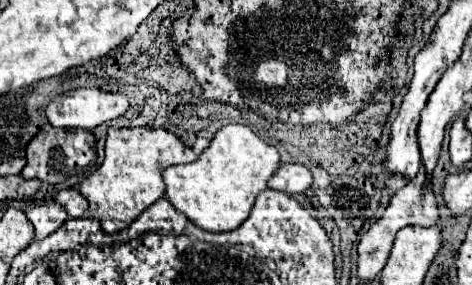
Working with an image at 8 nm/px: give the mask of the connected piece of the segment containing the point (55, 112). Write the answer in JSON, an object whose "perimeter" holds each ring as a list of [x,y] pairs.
{"perimeter":[[[77,88],[69,90],[65,94],[55,96],[49,106],[47,106],[47,120],[55,128],[83,128],[83,130],[93,130],[95,126],[109,122],[113,118],[119,118],[125,114],[129,108],[129,100],[121,94],[111,94],[111,92],[101,92],[99,88]]]}

